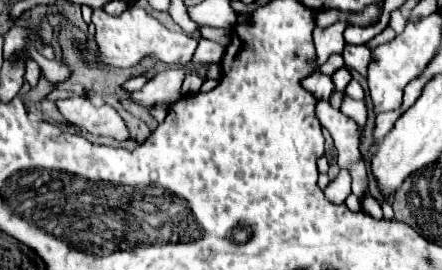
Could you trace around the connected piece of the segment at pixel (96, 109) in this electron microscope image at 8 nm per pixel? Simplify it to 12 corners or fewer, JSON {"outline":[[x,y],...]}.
{"outline":[[89,98],[57,102],[67,122],[95,136],[127,140],[115,108]]}

